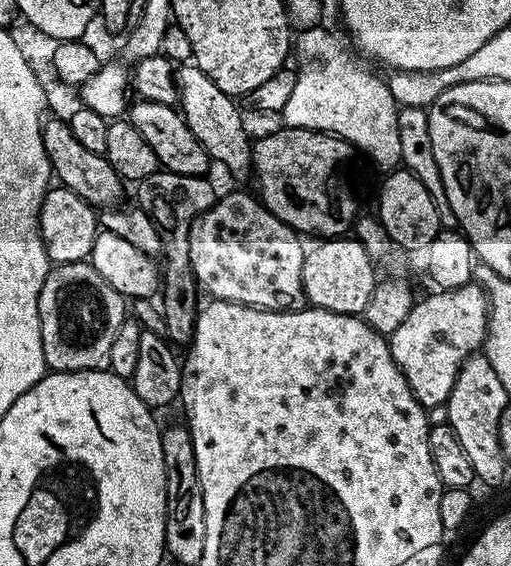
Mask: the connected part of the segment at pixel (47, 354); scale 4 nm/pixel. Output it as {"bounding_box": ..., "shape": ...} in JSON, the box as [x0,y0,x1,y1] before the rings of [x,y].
{"bounding_box":[38,260,128,372],"shape":[[[77,260],[71,264],[54,264],[44,286],[40,290],[38,303],[40,314],[40,342],[44,346],[44,358],[50,372],[100,372],[109,369],[112,358],[112,338],[116,330],[128,318],[128,304],[122,295],[86,260]]]}

